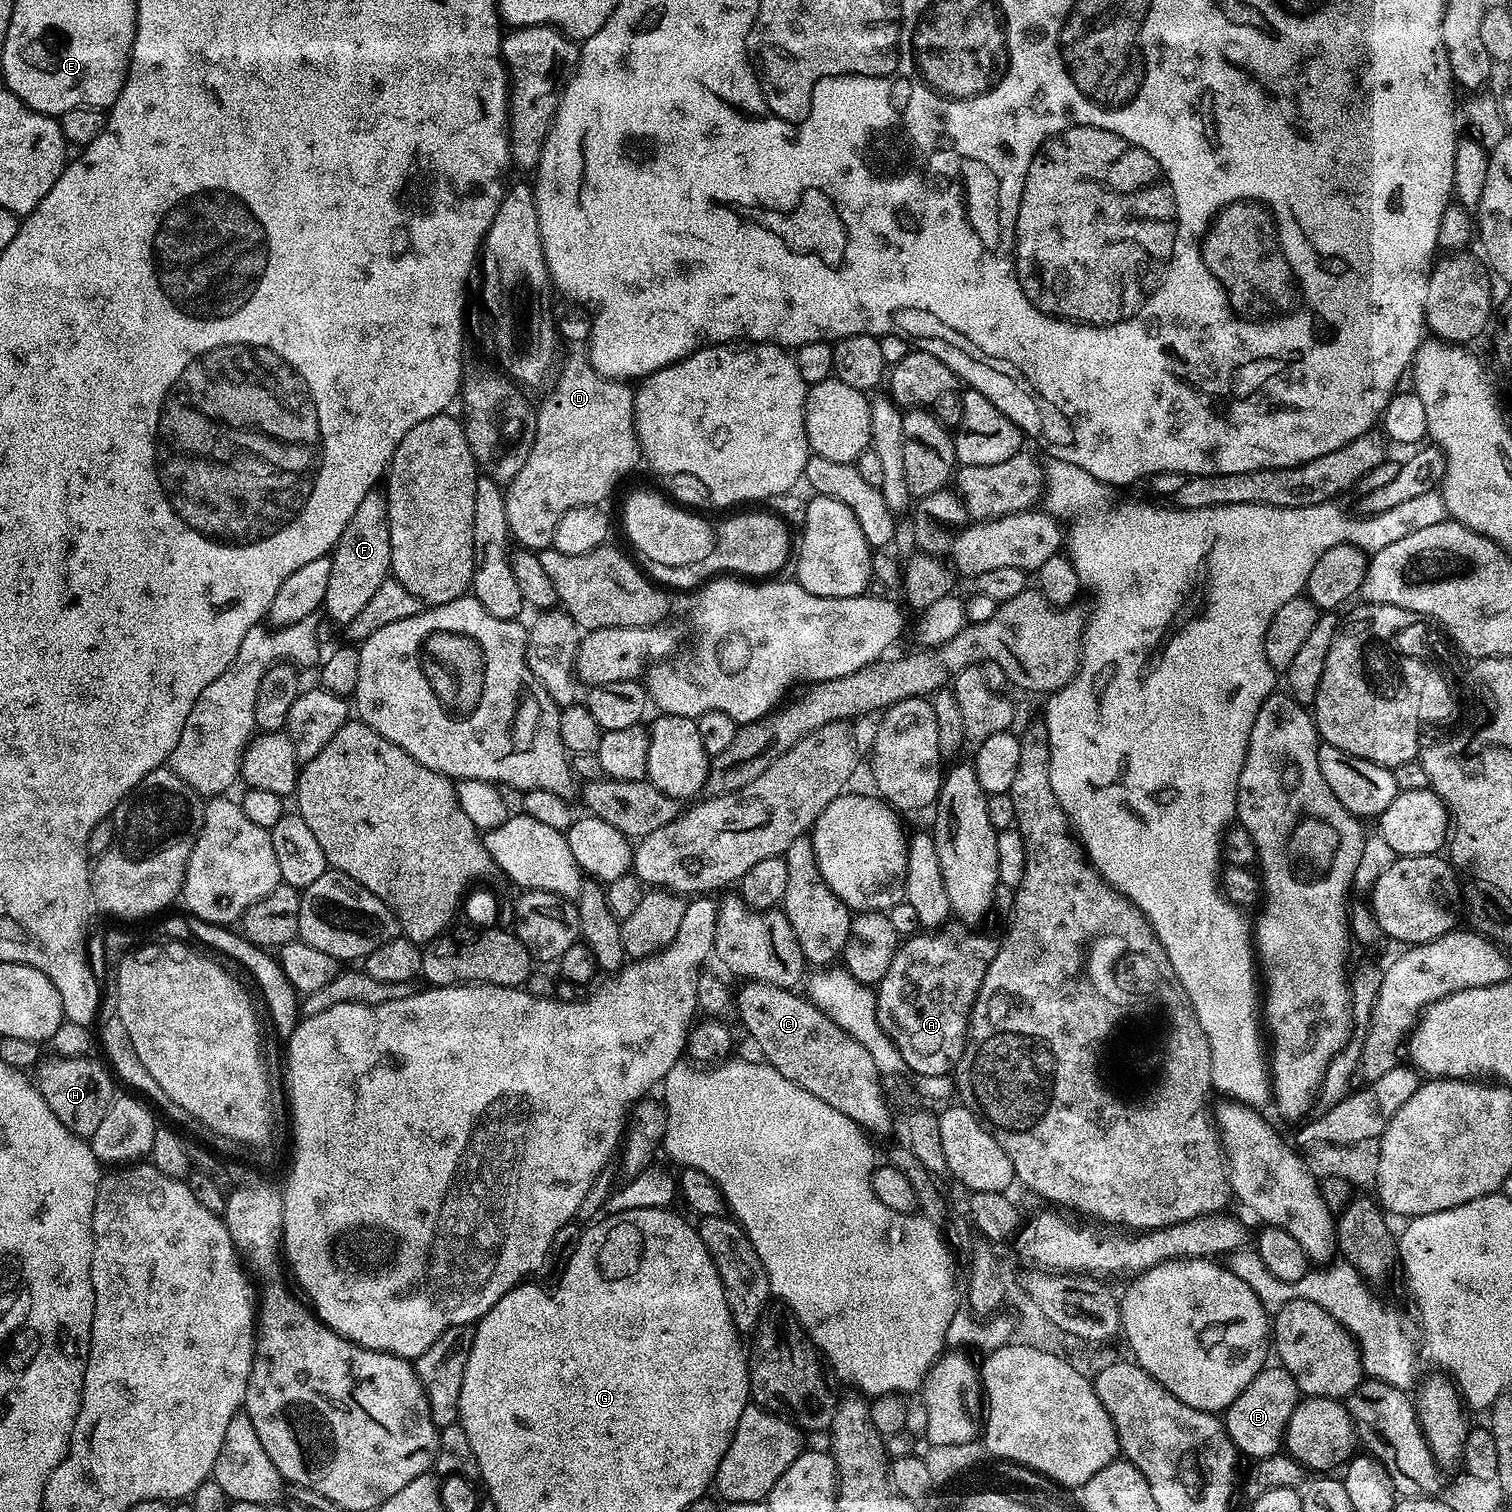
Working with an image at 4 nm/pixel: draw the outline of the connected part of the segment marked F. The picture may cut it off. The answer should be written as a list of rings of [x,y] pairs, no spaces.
[[[369,490],[358,505],[358,510],[354,510],[350,522],[346,522],[346,530],[342,530],[330,553],[330,586],[326,586],[326,598],[322,605],[327,619],[347,626],[351,620],[358,618],[358,614],[366,610],[366,602],[374,598],[378,586],[389,579],[391,570],[388,497],[383,491]]]

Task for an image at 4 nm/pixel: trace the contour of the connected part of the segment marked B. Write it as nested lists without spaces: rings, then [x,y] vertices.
[[[1265,1366],[1234,1398],[1234,1402],[1223,1413],[1224,1429],[1228,1437],[1234,1442],[1237,1453],[1252,1456],[1253,1461],[1267,1456],[1275,1456],[1281,1451],[1284,1443],[1284,1431],[1290,1422],[1290,1414],[1294,1414],[1296,1405],[1300,1403],[1302,1393],[1294,1378],[1285,1368],[1279,1366]]]

